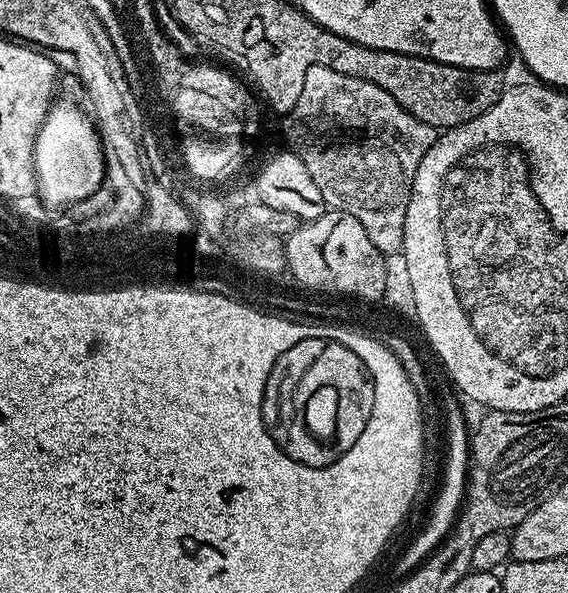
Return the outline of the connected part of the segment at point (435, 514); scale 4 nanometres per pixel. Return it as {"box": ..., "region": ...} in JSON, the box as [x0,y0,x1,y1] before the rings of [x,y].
{"box":[397,403,471,577],"region":[[[449,403],[449,411],[444,414],[445,454],[440,486],[432,496],[425,522],[420,524],[418,531],[421,532],[406,545],[405,552],[397,559],[398,576],[404,577],[411,574],[448,537],[453,529],[453,522],[461,511],[461,505],[465,501],[465,489],[469,486],[469,444],[471,442],[471,427],[465,424],[465,414],[463,407],[453,407],[453,403]]]}

